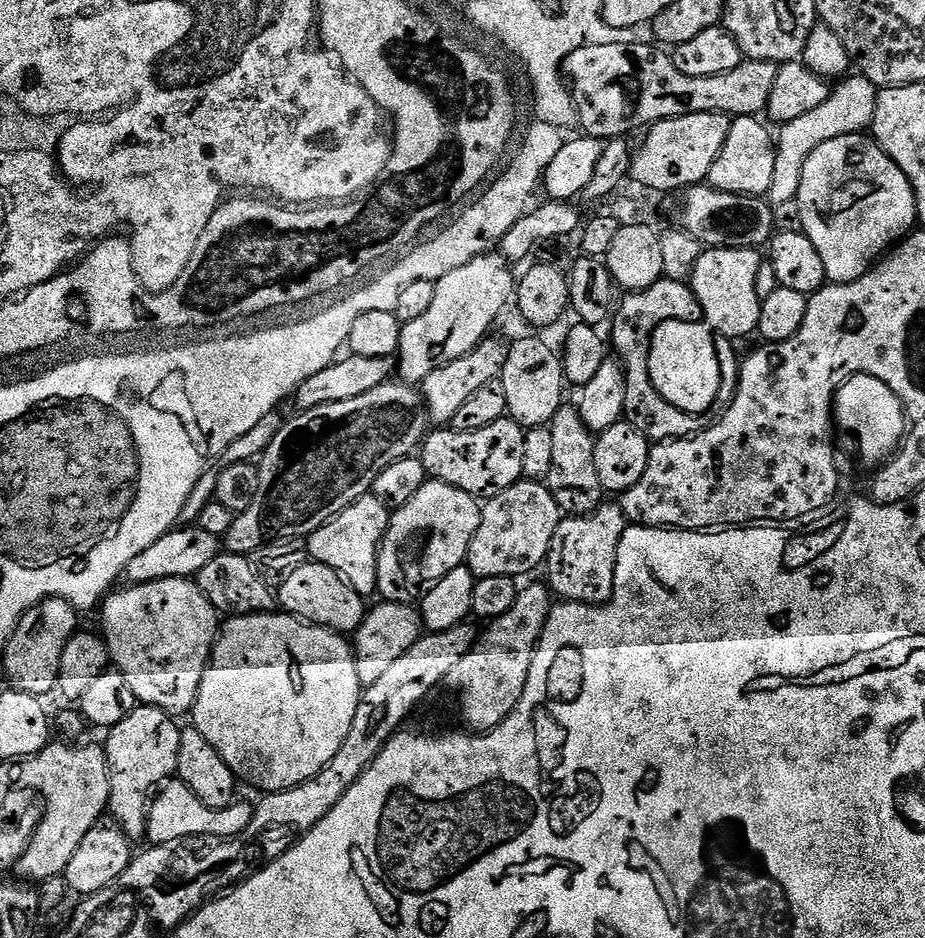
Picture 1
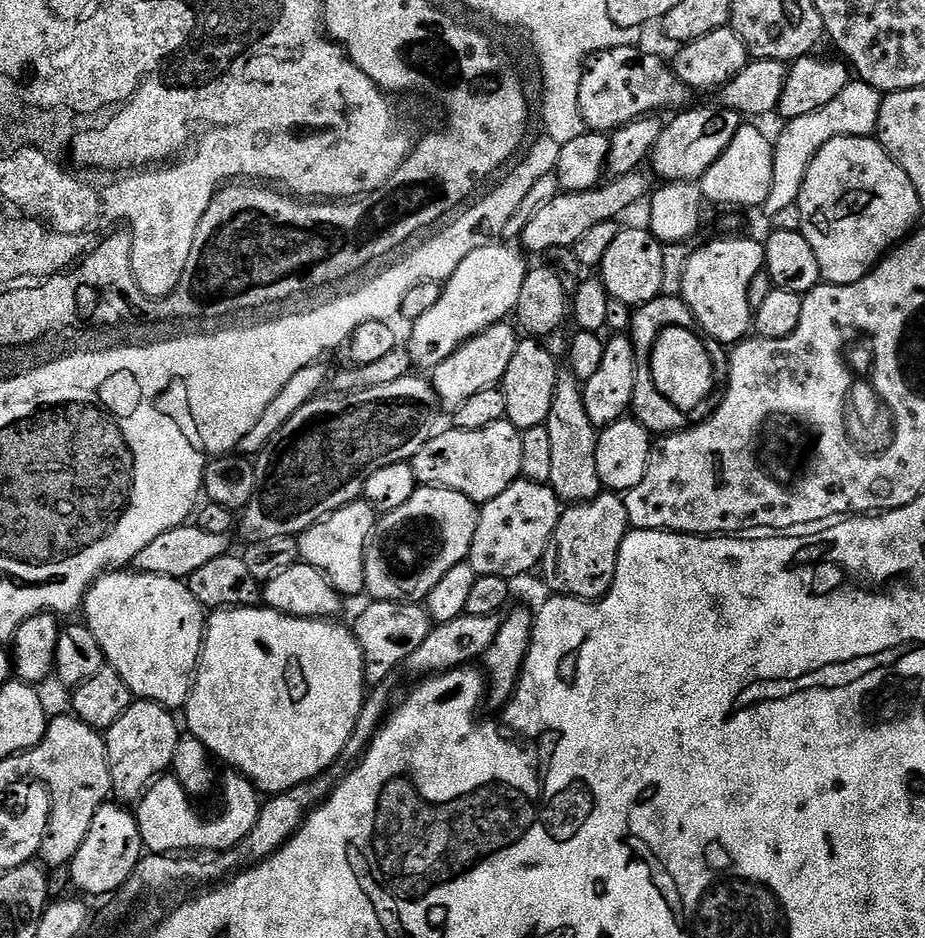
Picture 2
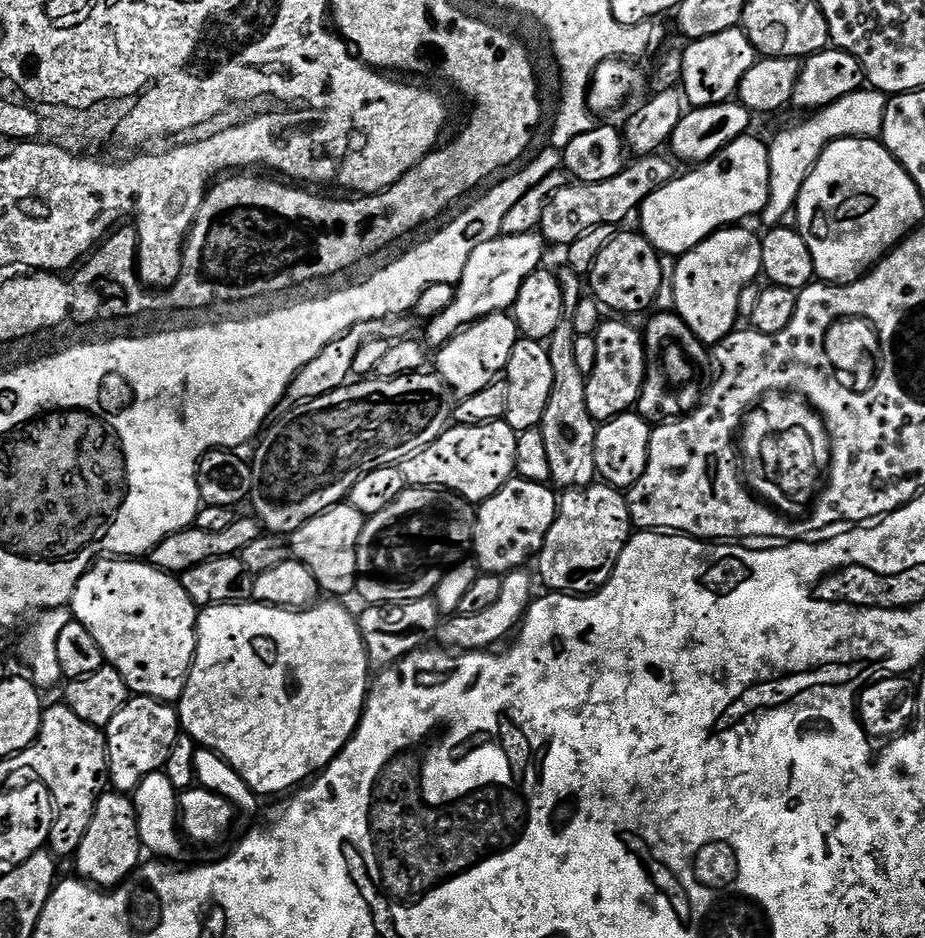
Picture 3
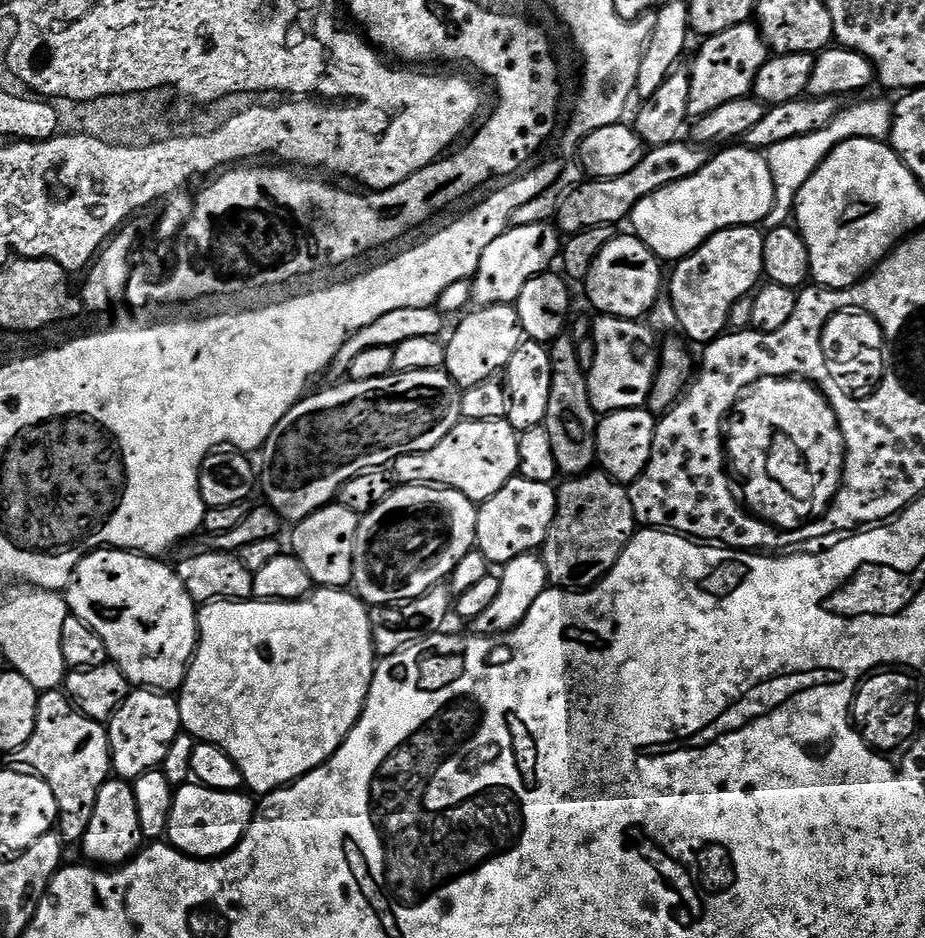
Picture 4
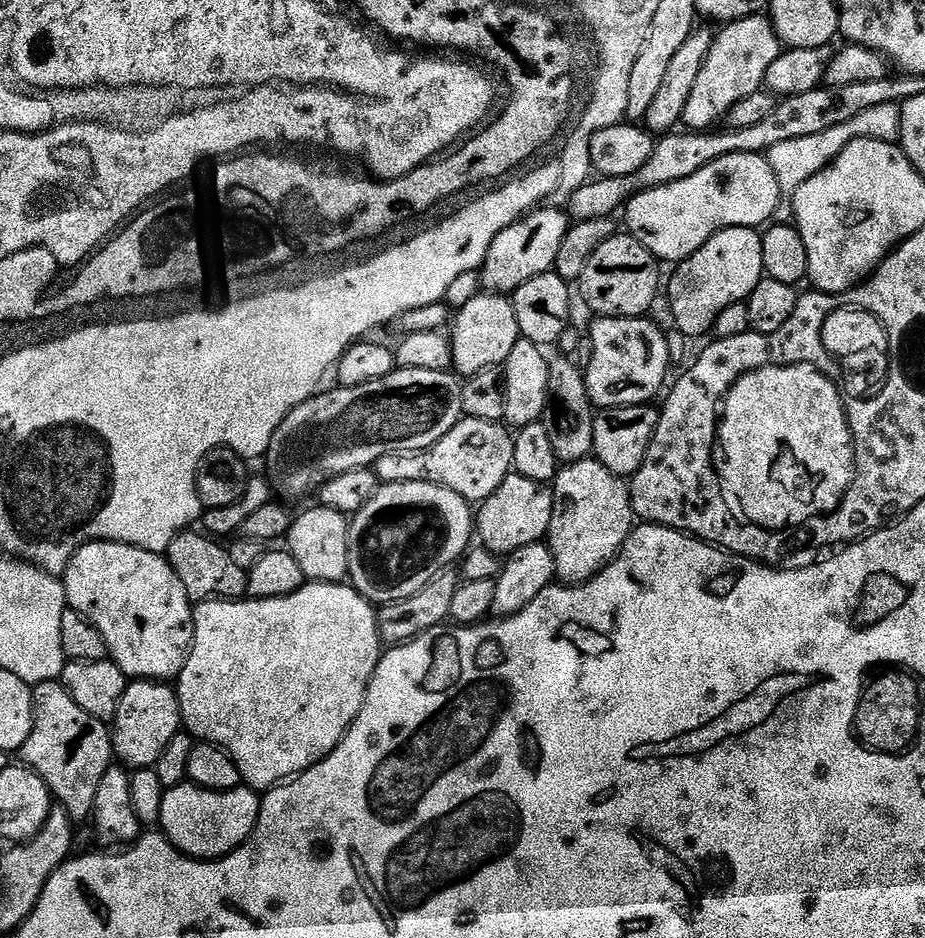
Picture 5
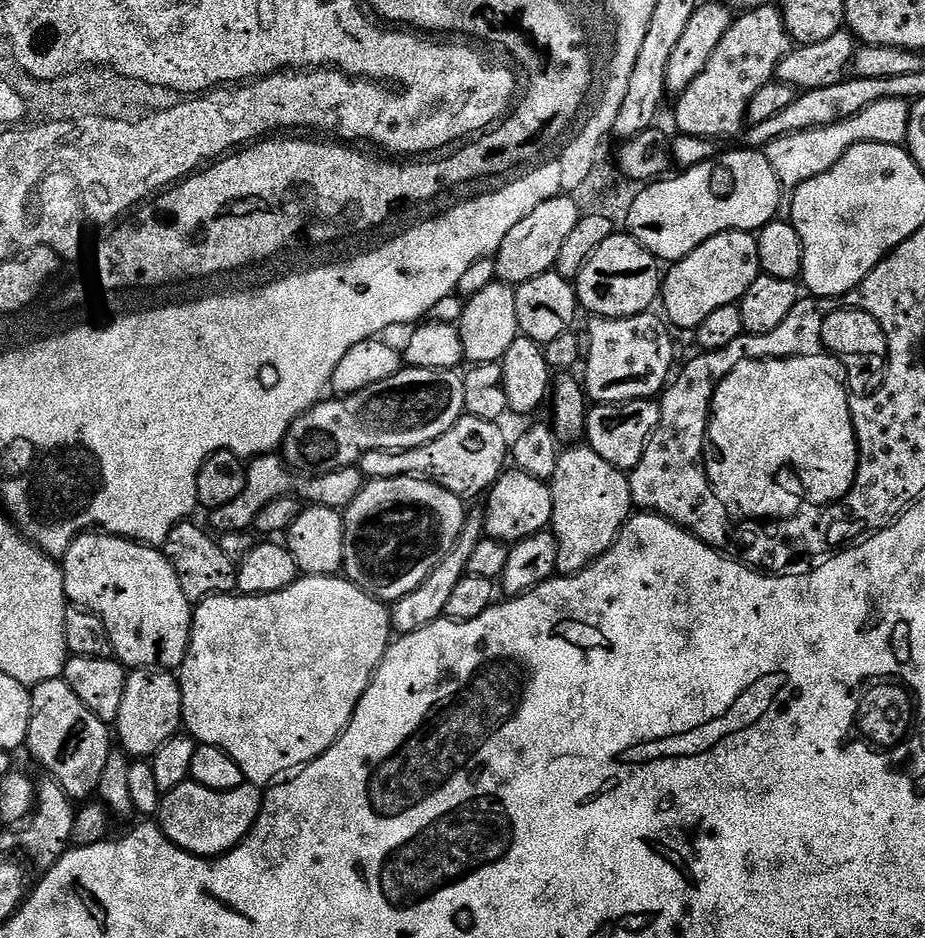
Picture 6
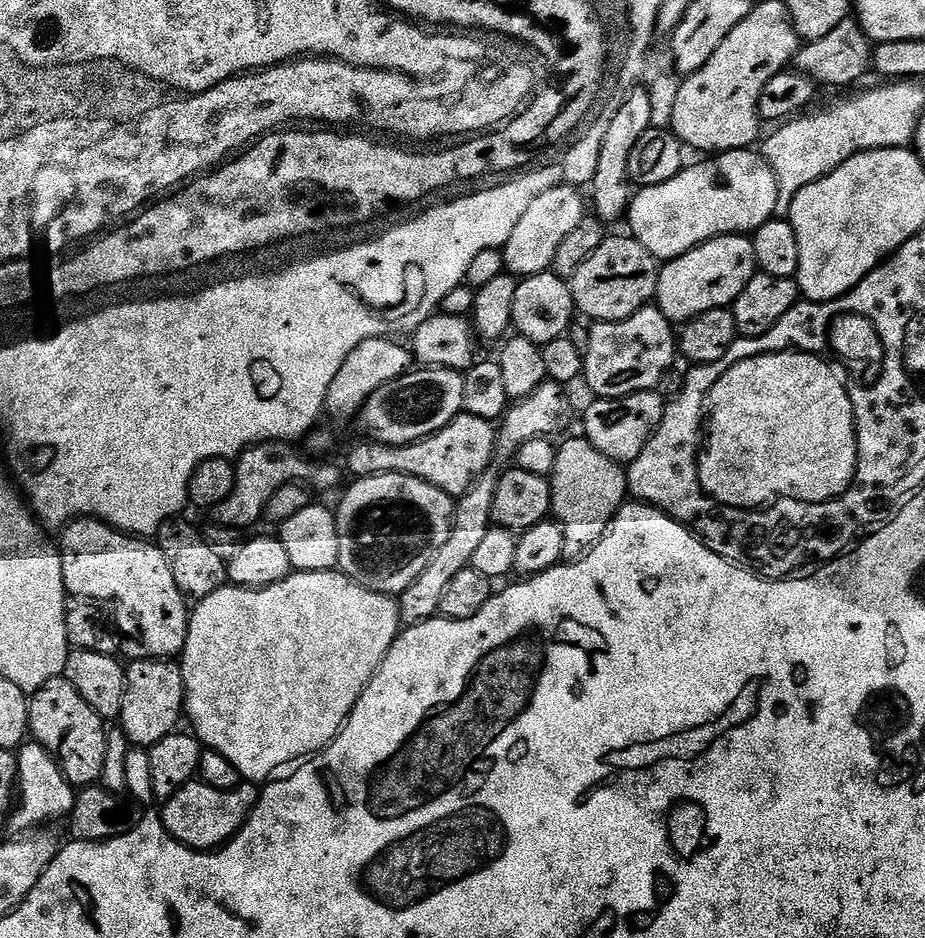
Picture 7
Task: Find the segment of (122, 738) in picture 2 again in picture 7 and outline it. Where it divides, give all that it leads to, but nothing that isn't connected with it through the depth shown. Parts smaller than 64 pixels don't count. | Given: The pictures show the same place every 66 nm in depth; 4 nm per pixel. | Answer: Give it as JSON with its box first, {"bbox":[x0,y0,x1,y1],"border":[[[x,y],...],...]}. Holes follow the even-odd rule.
{"bbox":[119,660,186,749],"border":[[[132,660],[126,668],[126,694],[122,698],[119,727],[128,736],[129,745],[149,749],[162,738],[177,731],[186,708],[186,693],[179,663],[167,660]]]}

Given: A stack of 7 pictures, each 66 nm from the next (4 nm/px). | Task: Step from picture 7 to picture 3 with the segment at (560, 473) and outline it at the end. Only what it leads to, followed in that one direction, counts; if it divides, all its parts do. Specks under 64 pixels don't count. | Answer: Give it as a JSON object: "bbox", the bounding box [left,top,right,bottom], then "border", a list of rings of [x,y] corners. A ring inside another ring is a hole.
{"bbox":[538,482,634,596],"border":[[[597,482],[587,488],[570,488],[559,497],[556,517],[546,534],[538,563],[545,589],[556,594],[587,596],[597,592],[614,574],[622,550],[632,539],[634,529],[628,497],[611,484]]]}

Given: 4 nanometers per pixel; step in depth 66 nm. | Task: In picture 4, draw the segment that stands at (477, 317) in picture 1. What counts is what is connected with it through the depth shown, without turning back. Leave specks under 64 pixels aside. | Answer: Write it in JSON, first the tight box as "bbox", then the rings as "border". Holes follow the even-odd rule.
{"bbox":[472,223,562,305],"border":[[[555,223],[535,224],[534,226],[509,227],[490,246],[486,246],[486,254],[482,254],[482,262],[478,262],[478,270],[472,277],[472,304],[515,305],[518,294],[522,294],[522,286],[530,282],[538,274],[549,271],[562,248],[562,236]]]}

